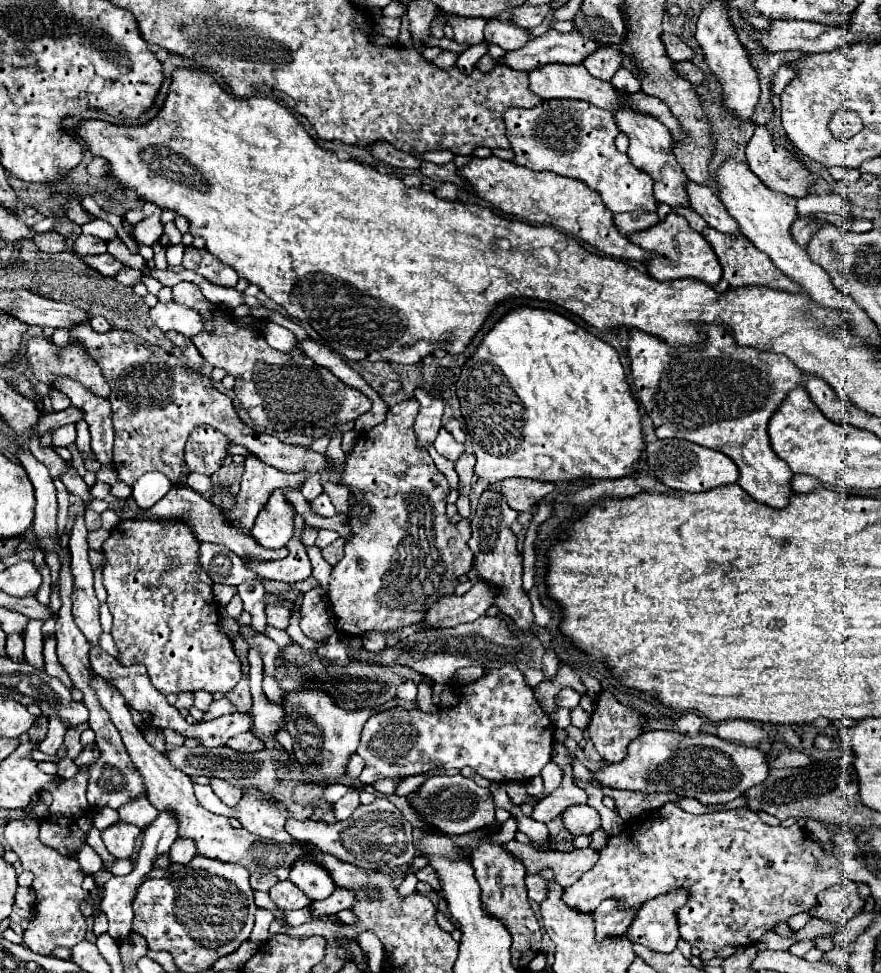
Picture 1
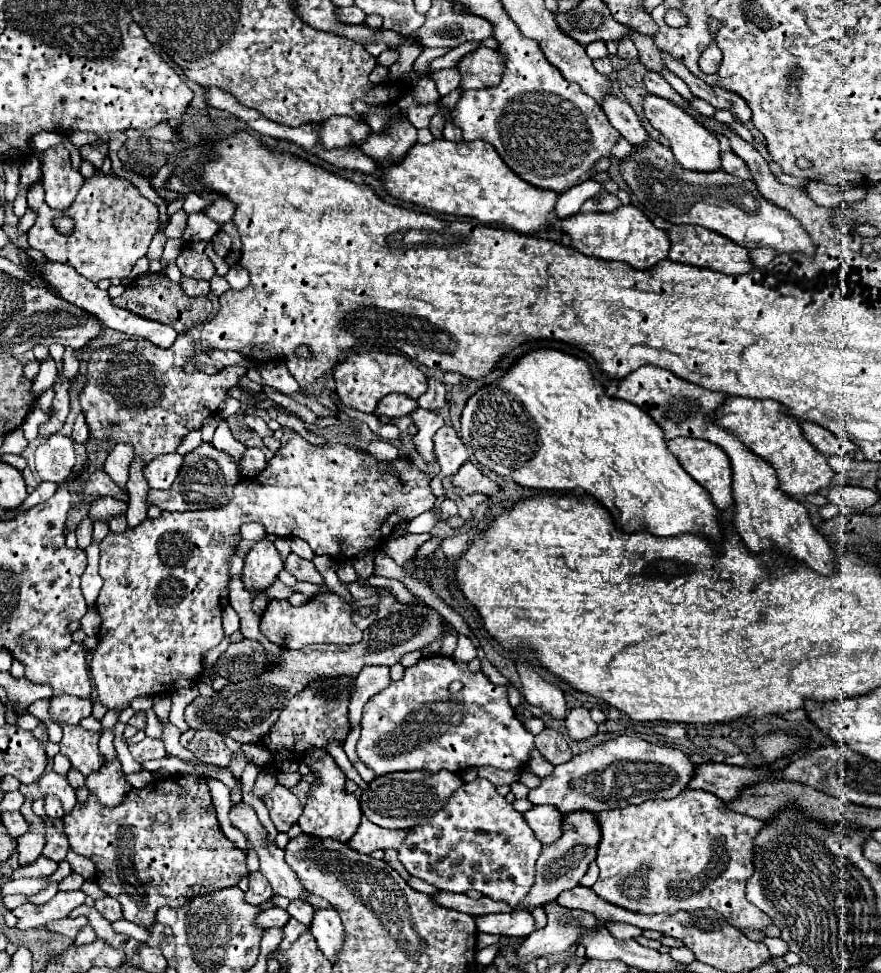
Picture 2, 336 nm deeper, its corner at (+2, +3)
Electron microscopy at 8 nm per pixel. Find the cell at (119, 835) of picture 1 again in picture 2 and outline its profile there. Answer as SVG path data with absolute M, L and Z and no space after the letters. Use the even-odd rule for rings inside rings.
M117 757L105 759L105 763L93 771L85 781L89 793L99 795L99 801L107 807L115 807L115 803L123 801L123 795L131 791L129 783L125 781L121 761Z

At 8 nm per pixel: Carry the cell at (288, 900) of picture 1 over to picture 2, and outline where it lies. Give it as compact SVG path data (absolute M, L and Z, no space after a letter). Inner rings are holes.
M291 901L291 905L287 907L287 913L289 913L291 917L295 917L299 923L311 927L311 921L313 921L313 913L315 913L315 909L313 909L309 903Z

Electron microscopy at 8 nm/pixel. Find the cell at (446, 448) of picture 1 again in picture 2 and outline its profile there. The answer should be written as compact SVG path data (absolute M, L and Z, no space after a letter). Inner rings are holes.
M443 425L435 433L433 443L435 443L437 461L441 465L441 475L455 475L459 471L459 467L469 459L467 447L463 445L463 441L455 433L455 429L449 425Z

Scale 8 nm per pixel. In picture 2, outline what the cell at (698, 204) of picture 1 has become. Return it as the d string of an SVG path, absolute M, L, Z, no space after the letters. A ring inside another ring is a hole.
M605 95L601 101L601 109L605 113L605 117L609 119L609 123L631 143L631 145L645 145L647 139L651 139L647 135L647 131L643 129L641 121L637 119L635 111L629 107L629 103L617 99L615 95Z

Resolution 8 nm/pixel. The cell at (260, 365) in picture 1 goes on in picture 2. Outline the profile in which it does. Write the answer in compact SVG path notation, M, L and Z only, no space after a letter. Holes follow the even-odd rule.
M391 393L379 401L379 407L375 409L375 415L389 415L389 417L403 417L413 413L419 407L419 403L407 395Z

